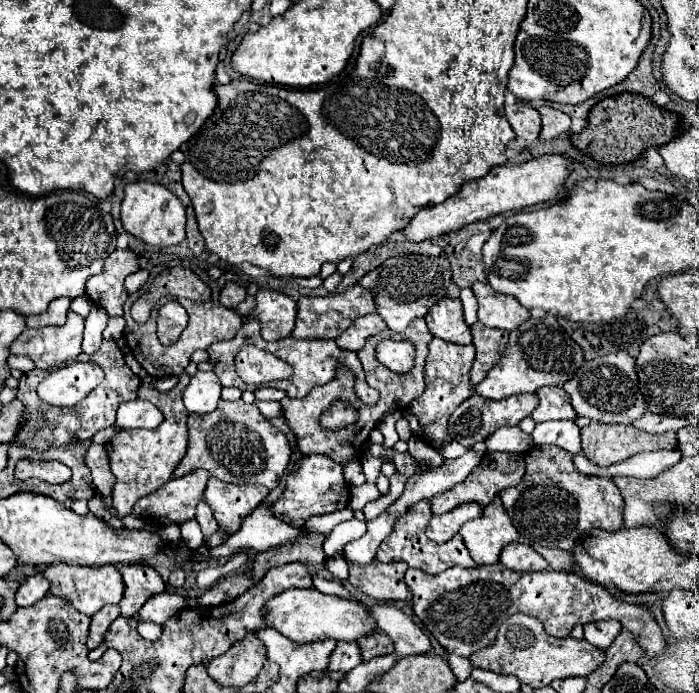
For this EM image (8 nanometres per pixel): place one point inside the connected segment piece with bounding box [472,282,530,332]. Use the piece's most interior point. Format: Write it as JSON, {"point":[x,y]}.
{"point":[501,311]}

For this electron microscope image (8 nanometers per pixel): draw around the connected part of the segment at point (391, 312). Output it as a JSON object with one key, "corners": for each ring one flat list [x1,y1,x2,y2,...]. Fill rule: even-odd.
{"corners":[[406,254,386,260,376,270,368,272,358,284,372,292,376,300,376,310,384,318,386,326,392,332,404,332,404,328,412,320,426,316,430,306,446,296,450,282,452,282,452,270,446,258]]}

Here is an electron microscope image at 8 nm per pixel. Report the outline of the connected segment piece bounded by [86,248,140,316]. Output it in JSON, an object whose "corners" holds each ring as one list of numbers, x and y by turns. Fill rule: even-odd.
{"corners":[[130,248,114,250,104,262,104,272,88,278,86,294,94,304,102,306,108,316,122,316,122,306,128,294,124,288,124,278,138,268,138,254]]}

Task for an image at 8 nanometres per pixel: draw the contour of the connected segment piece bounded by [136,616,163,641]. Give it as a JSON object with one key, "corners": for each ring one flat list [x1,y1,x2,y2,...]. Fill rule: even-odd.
{"corners":[[136,616,138,619,138,627,137,630,139,634,146,638,147,640,157,640,162,632,163,632,163,626,157,625,152,622,142,622,138,616]]}

